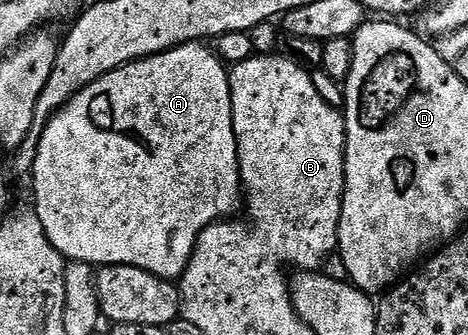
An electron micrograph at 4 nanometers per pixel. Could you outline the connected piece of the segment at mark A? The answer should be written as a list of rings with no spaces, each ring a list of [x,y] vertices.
[[[206,43],[178,45],[163,53],[133,61],[121,69],[112,71],[84,87],[78,94],[59,109],[44,127],[41,139],[38,140],[38,151],[34,160],[32,178],[34,177],[34,214],[44,226],[44,235],[60,251],[67,262],[83,261],[91,267],[108,265],[131,265],[140,267],[165,281],[177,282],[186,274],[186,268],[194,254],[196,243],[207,232],[209,225],[230,217],[244,201],[242,188],[242,171],[238,158],[238,140],[232,119],[232,91],[228,66],[213,48]]]

